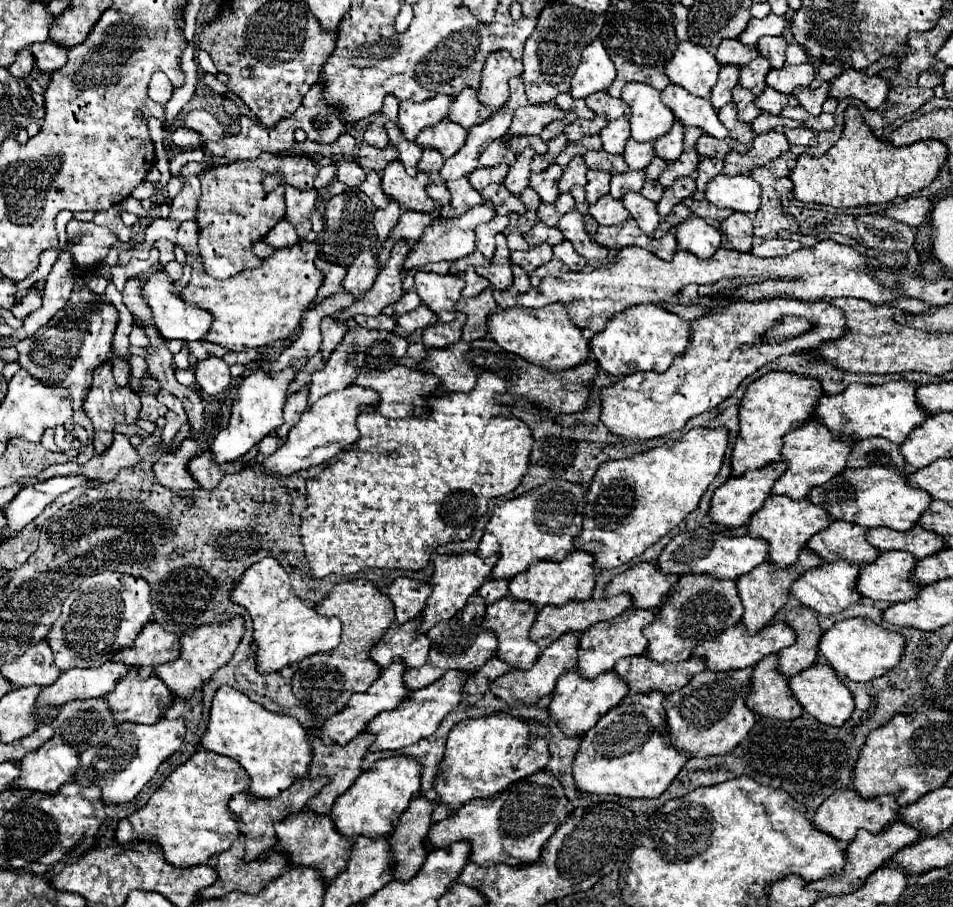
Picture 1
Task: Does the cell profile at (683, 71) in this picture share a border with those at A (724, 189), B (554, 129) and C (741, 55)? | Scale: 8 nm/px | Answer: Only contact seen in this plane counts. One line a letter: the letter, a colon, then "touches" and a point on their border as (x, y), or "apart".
A: apart
B: apart
C: touches (717, 61)

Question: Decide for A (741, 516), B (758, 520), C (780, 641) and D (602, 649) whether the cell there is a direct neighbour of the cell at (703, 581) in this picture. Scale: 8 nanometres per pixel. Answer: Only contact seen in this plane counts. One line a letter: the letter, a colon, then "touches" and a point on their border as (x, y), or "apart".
A: apart
B: apart
C: touches (714, 638)
D: touches (643, 633)

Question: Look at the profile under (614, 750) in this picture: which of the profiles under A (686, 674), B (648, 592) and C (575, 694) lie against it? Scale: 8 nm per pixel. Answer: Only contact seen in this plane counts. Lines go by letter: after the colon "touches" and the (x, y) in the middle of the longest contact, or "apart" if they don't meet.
A: touches (648, 693)
B: apart
C: touches (604, 714)

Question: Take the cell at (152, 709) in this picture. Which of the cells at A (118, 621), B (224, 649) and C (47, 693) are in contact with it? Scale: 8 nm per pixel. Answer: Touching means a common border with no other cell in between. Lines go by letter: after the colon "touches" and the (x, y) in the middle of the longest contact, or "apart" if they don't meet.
A: apart
B: touches (164, 684)
C: touches (116, 684)

